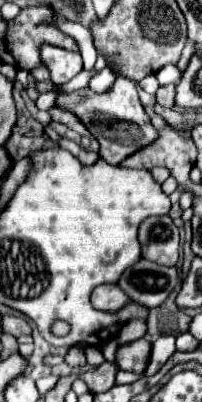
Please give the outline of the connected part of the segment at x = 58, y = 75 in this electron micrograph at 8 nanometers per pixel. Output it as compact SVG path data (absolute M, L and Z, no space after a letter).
M44 45L42 59L56 85L70 81L72 77L76 77L82 71L82 57L80 57L80 53L74 53L74 51L64 51L60 47Z

